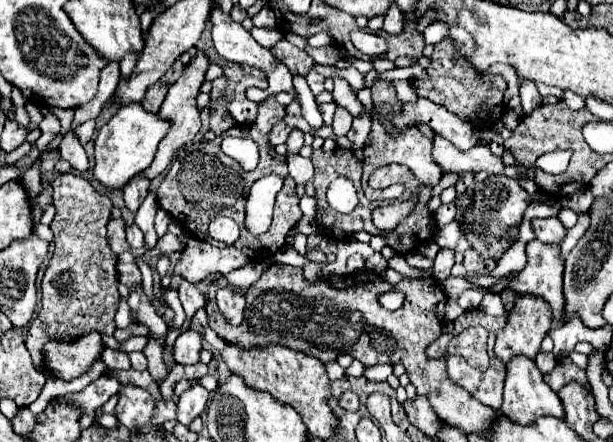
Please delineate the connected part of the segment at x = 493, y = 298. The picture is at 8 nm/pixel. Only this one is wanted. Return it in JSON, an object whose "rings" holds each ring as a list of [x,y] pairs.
{"rings":[[[472,286],[477,287],[479,290],[484,292],[483,302],[481,302],[479,310],[483,310],[485,314],[493,314],[493,316],[501,316],[501,314],[505,314],[505,306],[503,306],[503,300],[501,300],[501,296],[489,293],[481,286]]]}

